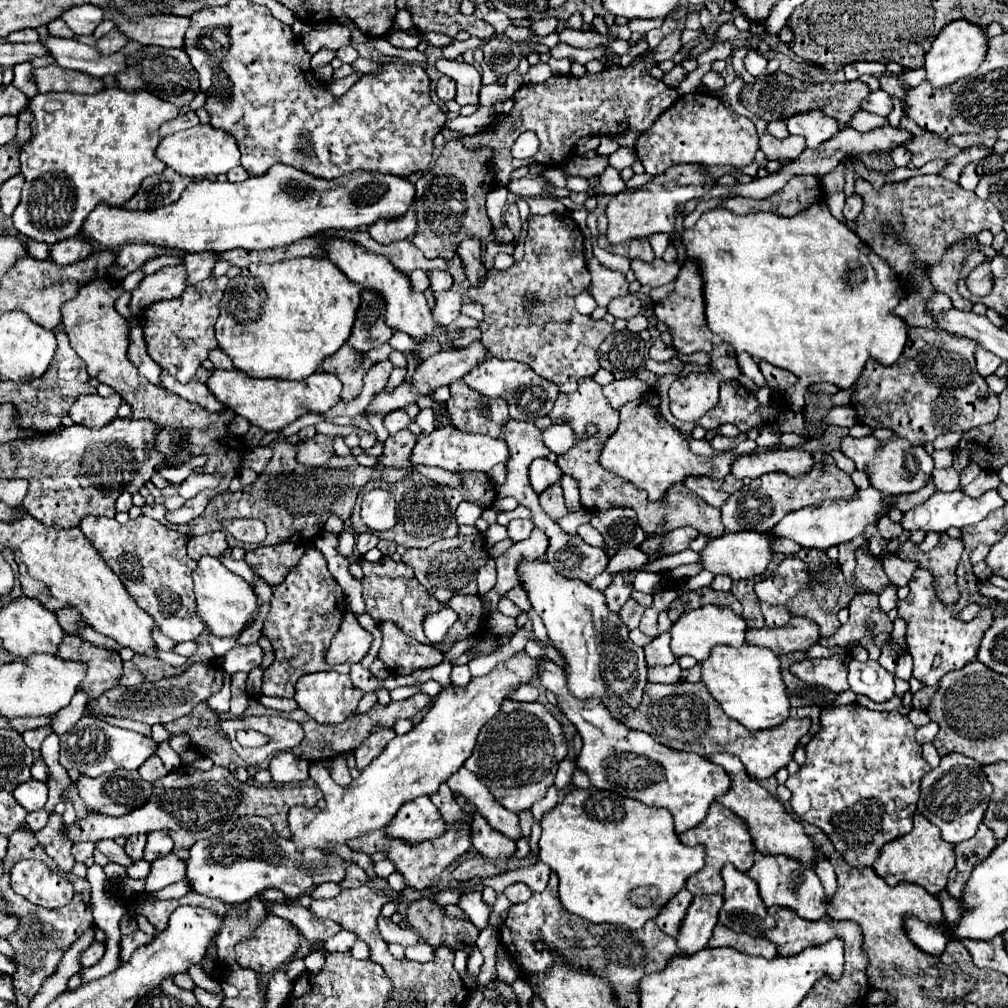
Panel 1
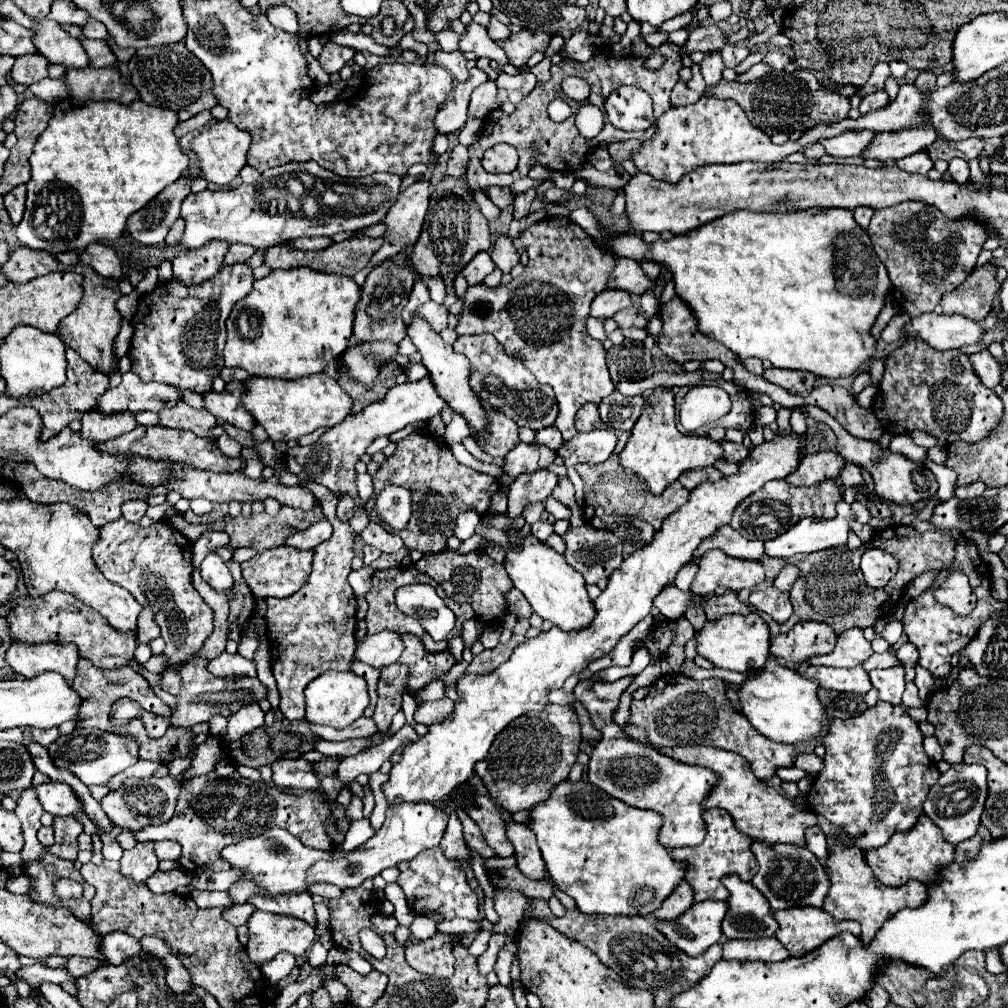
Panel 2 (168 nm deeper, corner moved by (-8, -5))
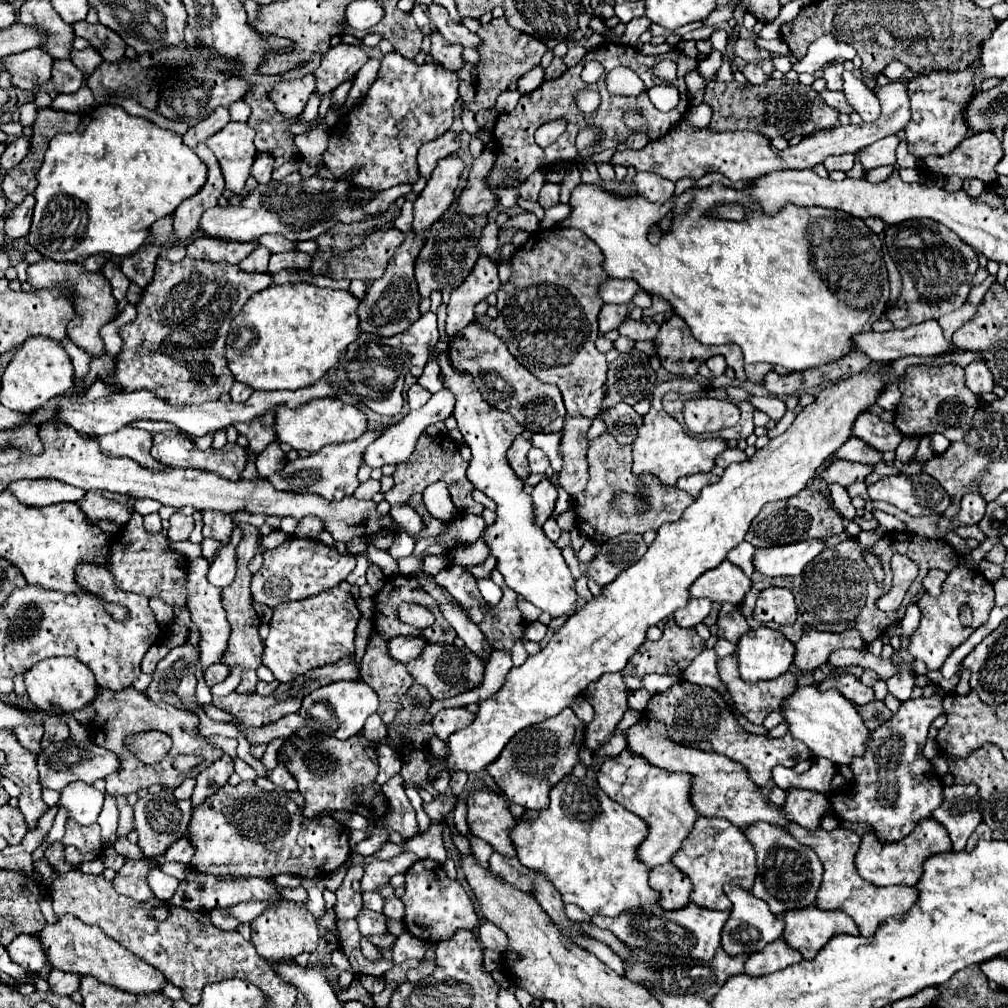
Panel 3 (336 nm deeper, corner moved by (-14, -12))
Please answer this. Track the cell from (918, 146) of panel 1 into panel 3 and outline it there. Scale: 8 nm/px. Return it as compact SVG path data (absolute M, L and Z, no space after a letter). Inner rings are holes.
M983 131L965 139L951 155L925 157L925 169L939 177L957 175L961 179L981 179L987 187L997 181L995 167L1003 159L1001 141L993 131Z

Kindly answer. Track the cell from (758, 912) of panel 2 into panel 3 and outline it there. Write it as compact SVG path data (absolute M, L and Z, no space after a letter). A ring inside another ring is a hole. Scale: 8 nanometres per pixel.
M727 883L723 889L725 889L725 895L729 897L729 901L733 903L731 915L729 915L729 919L727 919L727 923L725 923L723 931L721 931L721 947L723 947L723 951L727 955L733 955L735 957L735 955L743 955L743 953L745 955L757 953L767 943L773 943L775 939L781 937L785 923L769 911L767 903L763 903L761 899L757 899L749 891L745 891L741 887L735 887L731 883Z

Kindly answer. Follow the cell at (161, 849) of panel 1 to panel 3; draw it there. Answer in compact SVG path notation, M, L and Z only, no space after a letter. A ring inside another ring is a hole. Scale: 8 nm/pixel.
M185 835L183 839L179 839L179 843L175 843L173 847L169 847L169 851L165 853L165 861L179 861L179 863L185 863L189 865L191 857L193 857L193 847L191 847L191 841L189 841L189 835Z

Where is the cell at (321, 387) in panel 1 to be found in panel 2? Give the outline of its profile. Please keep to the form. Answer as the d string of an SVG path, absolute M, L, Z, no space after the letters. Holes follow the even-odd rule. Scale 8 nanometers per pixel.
M317 374L301 380L271 380L271 378L247 378L243 382L243 396L241 404L245 410L251 412L257 424L265 428L273 442L289 442L309 434L317 428L333 428L339 424L353 406L351 396L339 386L339 382L329 374Z

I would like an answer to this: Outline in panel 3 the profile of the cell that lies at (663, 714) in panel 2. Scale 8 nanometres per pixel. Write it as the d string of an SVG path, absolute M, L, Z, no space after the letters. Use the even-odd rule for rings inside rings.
M689 681L673 683L667 691L655 693L649 699L647 715L657 721L665 721L667 735L675 743L695 747L701 751L715 751L715 753L721 753L721 755L741 763L747 769L749 779L753 783L757 783L759 787L769 783L771 769L775 765L793 767L799 757L807 755L807 747L803 743L799 743L797 739L791 739L789 733L779 739L769 739L765 735L747 733L737 723L733 713L725 707L725 701L719 697L719 693L705 685L695 685Z

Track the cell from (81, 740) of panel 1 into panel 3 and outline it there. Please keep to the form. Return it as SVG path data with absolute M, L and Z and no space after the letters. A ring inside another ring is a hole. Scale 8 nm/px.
M65 739L59 743L51 743L49 747L43 749L43 755L39 755L37 769L39 769L41 787L61 791L63 787L67 787L69 783L75 783L75 781L83 781L87 785L93 785L97 779L105 779L107 775L111 775L119 769L119 759L109 749L99 747L95 743L79 745L79 741Z

